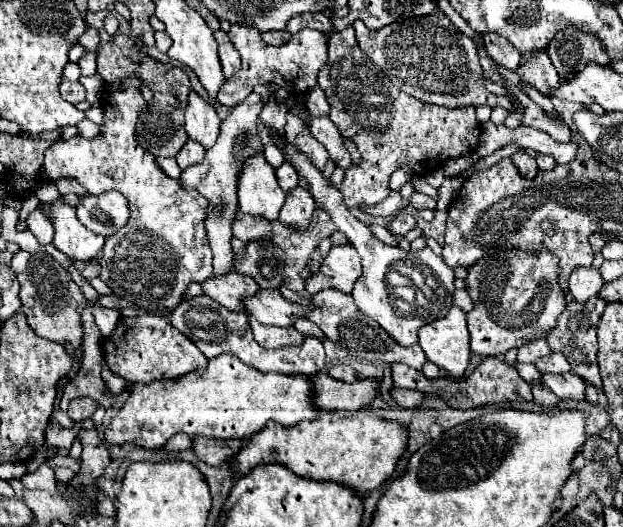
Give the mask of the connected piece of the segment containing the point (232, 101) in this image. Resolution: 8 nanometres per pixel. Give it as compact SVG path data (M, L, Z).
M233 25L227 35L243 61L243 69L239 69L231 79L227 79L221 85L221 91L217 93L217 101L227 107L237 107L241 101L245 101L245 97L253 91L255 83L275 83L285 87L291 95L305 95L311 91L311 87L317 85L317 73L327 61L327 37L315 29L303 29L297 35L293 35L289 43L279 47L263 43L257 27Z

